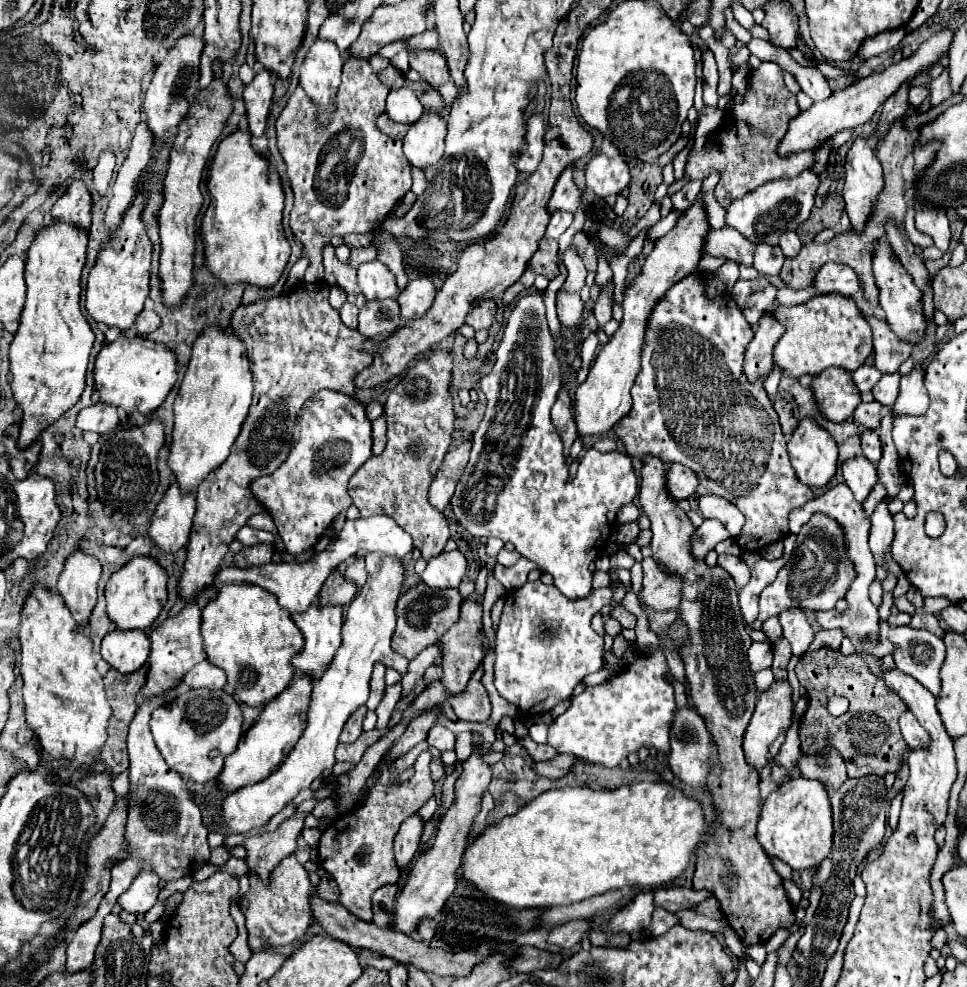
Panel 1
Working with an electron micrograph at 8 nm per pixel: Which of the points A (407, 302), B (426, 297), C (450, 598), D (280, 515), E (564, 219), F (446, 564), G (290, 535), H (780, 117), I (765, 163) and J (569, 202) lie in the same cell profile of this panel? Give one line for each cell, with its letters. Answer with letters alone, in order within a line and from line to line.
A B
C
D G
E
F
H I
J

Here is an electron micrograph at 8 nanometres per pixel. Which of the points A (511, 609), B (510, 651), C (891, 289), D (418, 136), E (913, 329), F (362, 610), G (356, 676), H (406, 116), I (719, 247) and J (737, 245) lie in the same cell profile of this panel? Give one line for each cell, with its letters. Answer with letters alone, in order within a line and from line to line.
A B
C E
D
F G
H
I J

